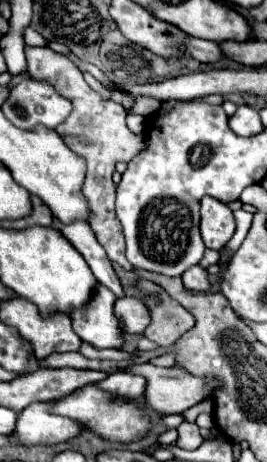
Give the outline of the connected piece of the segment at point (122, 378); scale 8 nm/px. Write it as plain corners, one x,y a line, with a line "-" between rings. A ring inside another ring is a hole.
116,372
110,374
106,380
102,380
98,384
102,390
108,390
120,398
142,398
144,394
144,386
146,386
146,378
138,376
138,374
130,374
130,372

